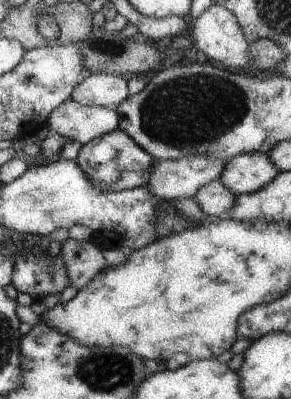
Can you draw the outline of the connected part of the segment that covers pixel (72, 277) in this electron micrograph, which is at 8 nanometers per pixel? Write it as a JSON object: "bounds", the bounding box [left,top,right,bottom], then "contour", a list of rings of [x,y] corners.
{"bounds":[61,238,109,292],"contour":[[[68,238],[62,244],[61,254],[66,264],[68,286],[74,286],[76,292],[88,286],[96,274],[109,269],[104,259],[103,249],[92,242],[80,242]]]}

